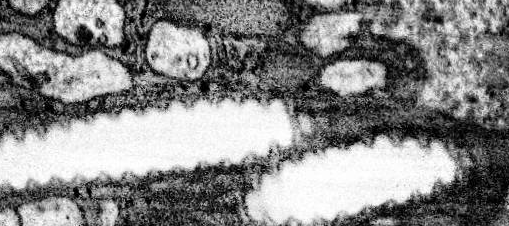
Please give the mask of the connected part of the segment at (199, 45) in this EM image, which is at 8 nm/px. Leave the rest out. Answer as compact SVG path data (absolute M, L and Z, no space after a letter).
M168 19L156 21L156 25L148 35L148 43L144 51L146 51L146 63L154 73L176 79L176 81L184 81L184 83L194 83L202 79L210 67L210 43L204 31L182 27Z

